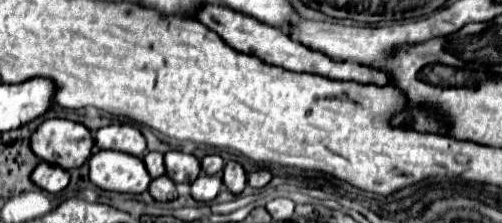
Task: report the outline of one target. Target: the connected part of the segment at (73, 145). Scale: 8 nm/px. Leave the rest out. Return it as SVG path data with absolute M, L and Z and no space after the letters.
M47 119L33 133L33 153L47 163L63 169L81 167L95 145L91 131L77 121L69 119Z

